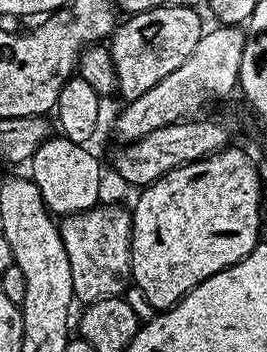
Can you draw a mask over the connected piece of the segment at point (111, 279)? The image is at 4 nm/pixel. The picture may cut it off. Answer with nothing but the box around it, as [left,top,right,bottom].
[59,204,133,304]

